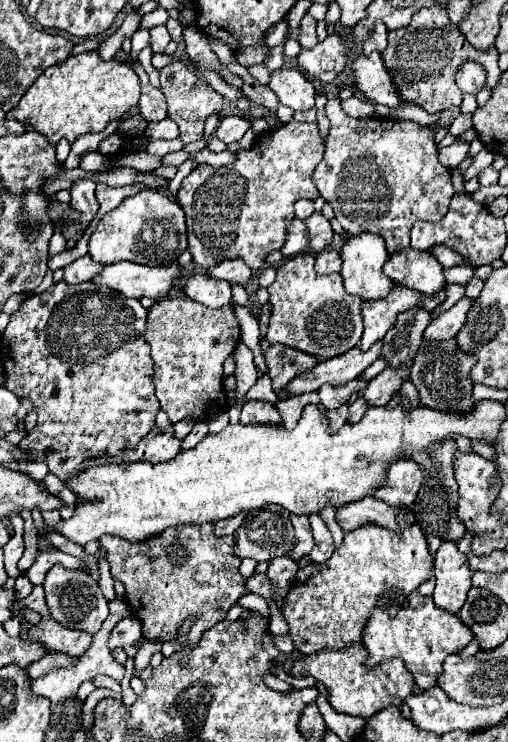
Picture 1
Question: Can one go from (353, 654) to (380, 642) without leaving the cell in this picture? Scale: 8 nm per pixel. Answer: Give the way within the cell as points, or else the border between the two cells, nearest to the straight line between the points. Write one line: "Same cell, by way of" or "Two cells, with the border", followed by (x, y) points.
Two cells, with the border (361, 642), (367, 649), (368, 658), (366, 663), (370, 667), (376, 666), (386, 659), (400, 658), (405, 663), (407, 670), (413, 675), (416, 685)

